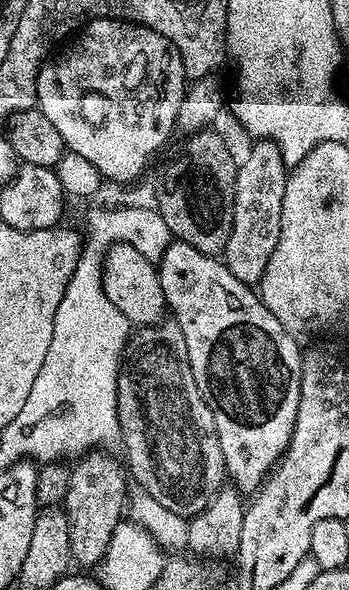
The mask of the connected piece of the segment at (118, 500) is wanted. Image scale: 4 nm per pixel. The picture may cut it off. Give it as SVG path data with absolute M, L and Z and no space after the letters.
M87 454L70 468L70 489L64 501L71 540L71 557L82 564L97 566L105 556L116 526L124 520L127 475L110 454Z

